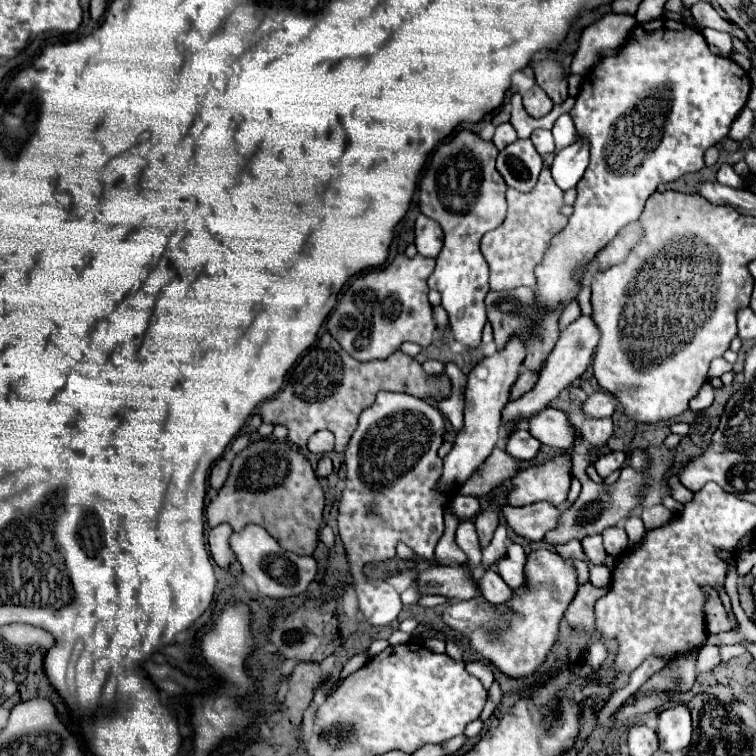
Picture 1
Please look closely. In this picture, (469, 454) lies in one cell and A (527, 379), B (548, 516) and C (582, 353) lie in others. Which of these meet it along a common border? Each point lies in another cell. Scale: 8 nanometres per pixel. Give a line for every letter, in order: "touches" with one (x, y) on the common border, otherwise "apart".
A: touches (514, 383)
B: apart
C: touches (502, 411)

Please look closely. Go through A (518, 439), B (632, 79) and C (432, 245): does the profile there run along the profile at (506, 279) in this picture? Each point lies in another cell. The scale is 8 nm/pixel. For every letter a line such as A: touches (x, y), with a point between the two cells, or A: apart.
A: apart
B: touches (546, 251)
C: apart

